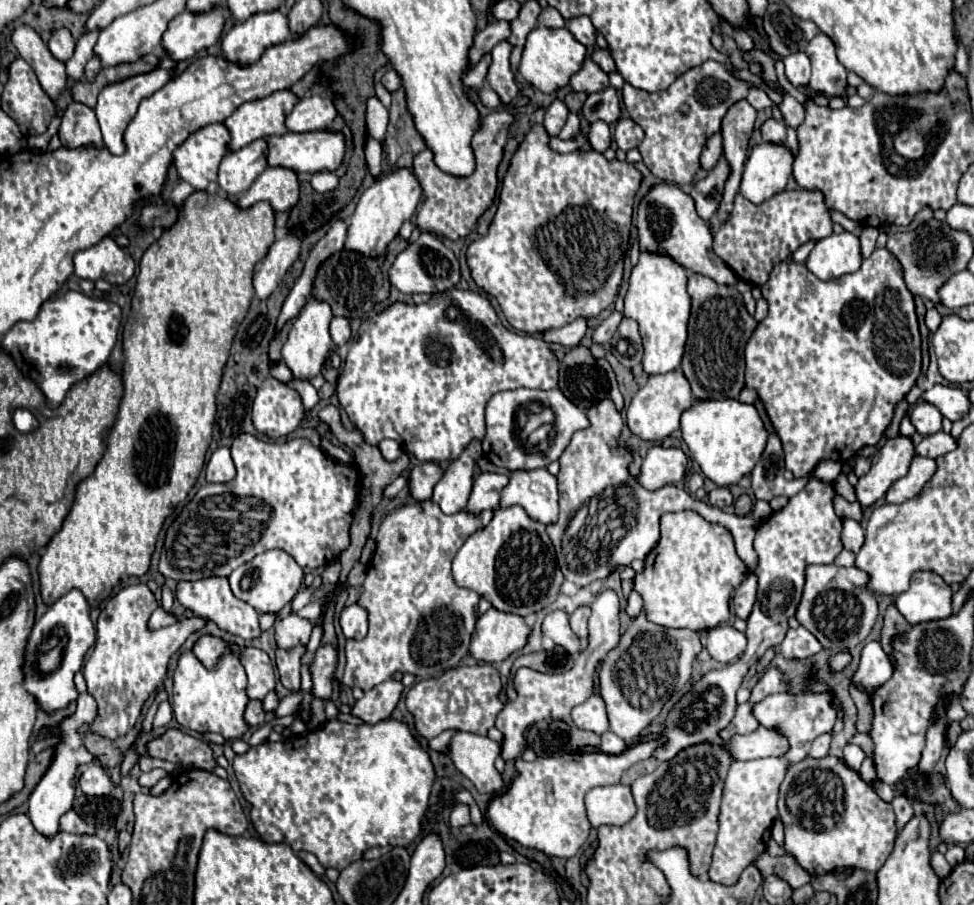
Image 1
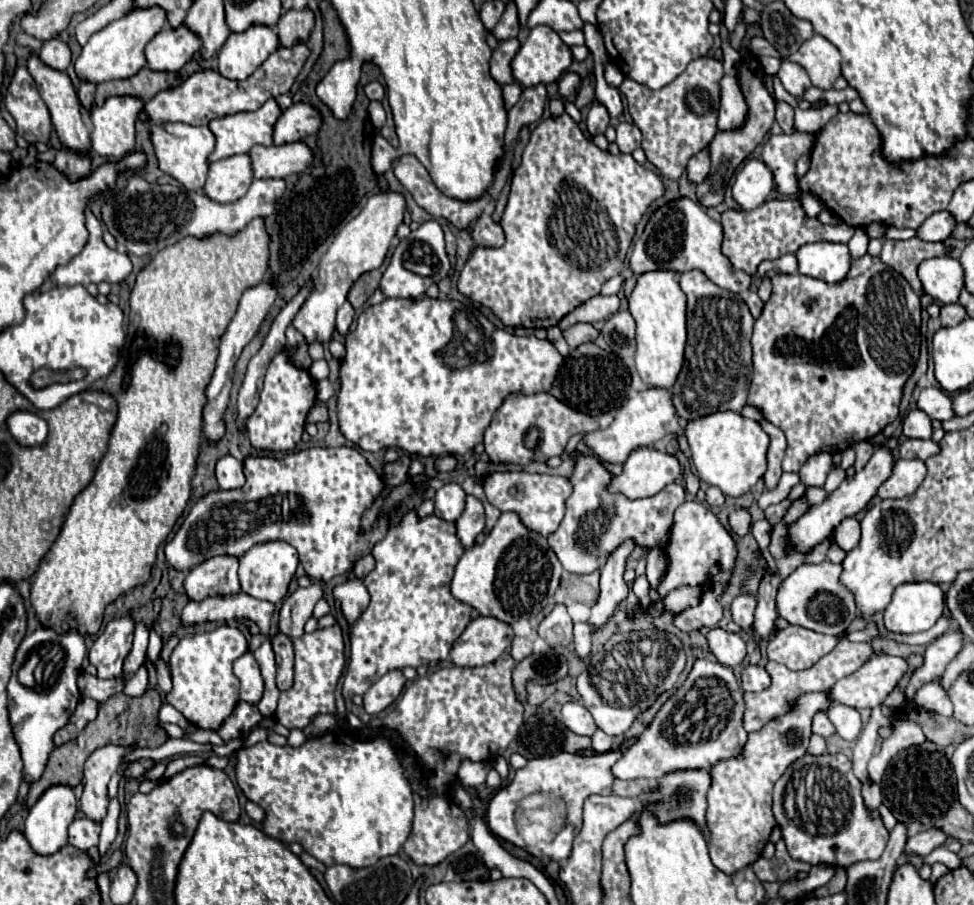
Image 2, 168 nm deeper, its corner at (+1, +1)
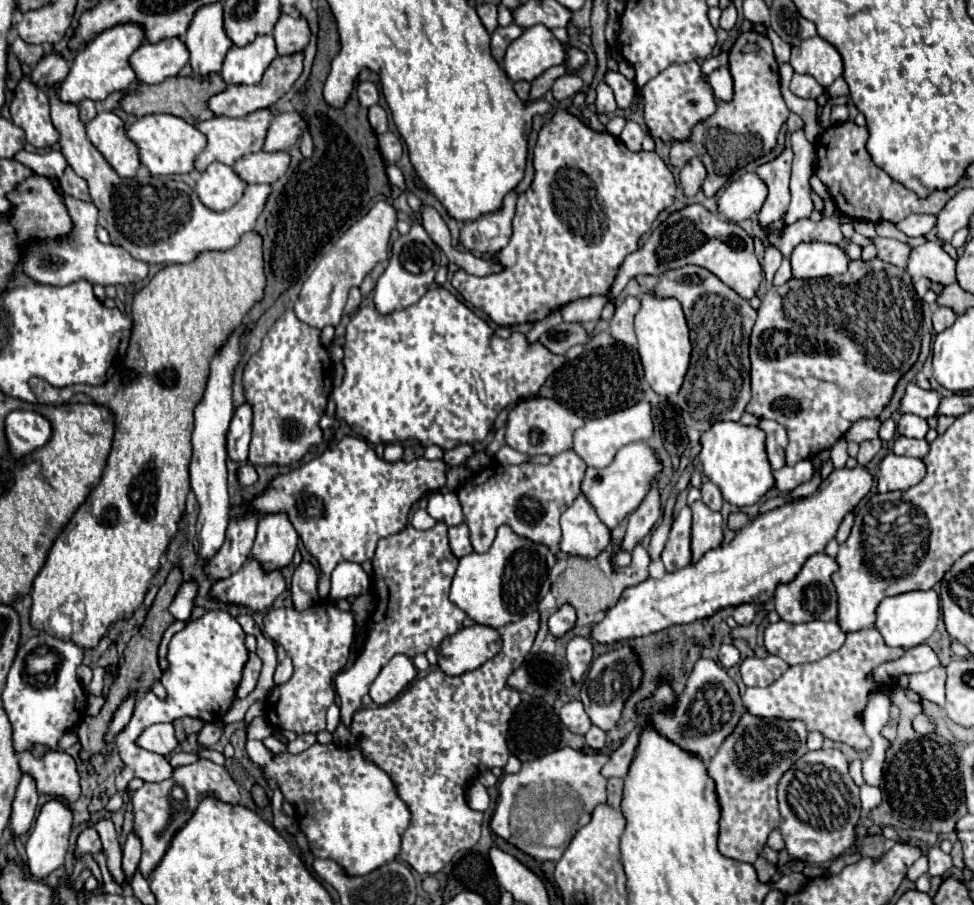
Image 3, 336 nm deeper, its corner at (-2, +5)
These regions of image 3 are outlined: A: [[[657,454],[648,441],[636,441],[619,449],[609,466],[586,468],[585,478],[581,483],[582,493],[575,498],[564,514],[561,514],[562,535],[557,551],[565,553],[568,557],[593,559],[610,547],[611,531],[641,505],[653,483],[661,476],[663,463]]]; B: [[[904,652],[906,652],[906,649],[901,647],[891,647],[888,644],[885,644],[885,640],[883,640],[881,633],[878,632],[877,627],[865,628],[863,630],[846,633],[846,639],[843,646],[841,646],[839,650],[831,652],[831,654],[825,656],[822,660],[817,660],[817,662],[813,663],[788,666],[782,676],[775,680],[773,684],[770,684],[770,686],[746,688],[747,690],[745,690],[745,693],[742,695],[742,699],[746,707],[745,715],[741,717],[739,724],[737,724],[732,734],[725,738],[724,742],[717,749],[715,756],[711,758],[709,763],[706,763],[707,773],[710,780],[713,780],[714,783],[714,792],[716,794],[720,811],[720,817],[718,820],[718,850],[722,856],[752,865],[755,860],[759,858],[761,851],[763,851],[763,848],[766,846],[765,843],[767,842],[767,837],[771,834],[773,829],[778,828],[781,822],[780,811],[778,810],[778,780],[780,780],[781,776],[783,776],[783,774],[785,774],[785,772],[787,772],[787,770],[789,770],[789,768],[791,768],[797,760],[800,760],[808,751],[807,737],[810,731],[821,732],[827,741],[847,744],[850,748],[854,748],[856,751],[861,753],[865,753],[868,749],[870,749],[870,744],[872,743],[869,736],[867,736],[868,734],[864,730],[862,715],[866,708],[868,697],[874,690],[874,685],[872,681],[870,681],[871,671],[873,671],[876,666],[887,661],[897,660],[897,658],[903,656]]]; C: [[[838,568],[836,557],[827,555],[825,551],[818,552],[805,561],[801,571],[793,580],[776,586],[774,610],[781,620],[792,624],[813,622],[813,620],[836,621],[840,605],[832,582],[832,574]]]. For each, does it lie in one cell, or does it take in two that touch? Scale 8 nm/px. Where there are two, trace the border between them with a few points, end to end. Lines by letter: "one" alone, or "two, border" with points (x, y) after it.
A: two, border (581, 493), (596, 512), (610, 531)
B: two, border (746, 712), (748, 711), (752, 715), (760, 717), (797, 718), (805, 724), (808, 732)
C: one

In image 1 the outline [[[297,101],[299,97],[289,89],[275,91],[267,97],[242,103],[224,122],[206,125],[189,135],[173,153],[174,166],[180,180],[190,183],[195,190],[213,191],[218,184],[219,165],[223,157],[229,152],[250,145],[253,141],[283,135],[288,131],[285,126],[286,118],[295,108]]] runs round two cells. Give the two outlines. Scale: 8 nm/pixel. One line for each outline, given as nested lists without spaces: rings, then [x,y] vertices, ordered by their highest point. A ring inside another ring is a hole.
[[[283,89],[275,91],[275,93],[267,95],[267,97],[242,103],[242,105],[237,107],[235,112],[224,121],[231,135],[231,141],[229,142],[230,152],[242,149],[246,147],[246,145],[250,145],[253,141],[262,138],[283,135],[288,131],[287,126],[285,126],[286,118],[291,114],[293,108],[295,108],[297,101],[299,101],[299,97],[297,97],[293,91]]]
[[[224,122],[206,125],[189,135],[189,138],[179,145],[173,153],[174,166],[180,180],[190,183],[195,190],[213,191],[218,184],[220,161],[223,161],[223,157],[230,152],[230,141],[231,135]]]

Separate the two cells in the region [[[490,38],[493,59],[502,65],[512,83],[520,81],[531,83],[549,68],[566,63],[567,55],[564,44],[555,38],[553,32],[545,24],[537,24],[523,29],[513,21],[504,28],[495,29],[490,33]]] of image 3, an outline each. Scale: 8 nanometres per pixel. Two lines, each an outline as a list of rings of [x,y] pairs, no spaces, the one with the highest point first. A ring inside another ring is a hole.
[[[513,21],[508,26],[504,28],[498,27],[494,32],[490,33],[490,49],[493,59],[501,64],[507,53],[507,47],[522,36],[523,32],[524,29]]]
[[[537,24],[524,29],[522,36],[507,47],[501,65],[512,83],[531,83],[549,68],[564,65],[566,59],[564,44],[545,24]]]

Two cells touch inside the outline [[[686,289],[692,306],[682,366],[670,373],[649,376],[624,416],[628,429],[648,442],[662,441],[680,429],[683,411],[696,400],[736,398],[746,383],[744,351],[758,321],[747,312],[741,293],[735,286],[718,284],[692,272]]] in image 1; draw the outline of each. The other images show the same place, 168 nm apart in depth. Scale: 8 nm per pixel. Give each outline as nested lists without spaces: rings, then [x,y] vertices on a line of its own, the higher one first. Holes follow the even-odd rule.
[[[689,272],[687,293],[692,300],[688,338],[682,358],[682,370],[696,400],[736,398],[745,386],[745,346],[758,321],[745,308],[735,286],[715,283],[710,277]]]
[[[681,367],[670,373],[649,376],[646,385],[639,388],[634,396],[629,403],[624,420],[634,435],[648,442],[662,441],[680,429],[680,417],[683,411],[689,409],[696,401],[689,380],[684,377]]]

